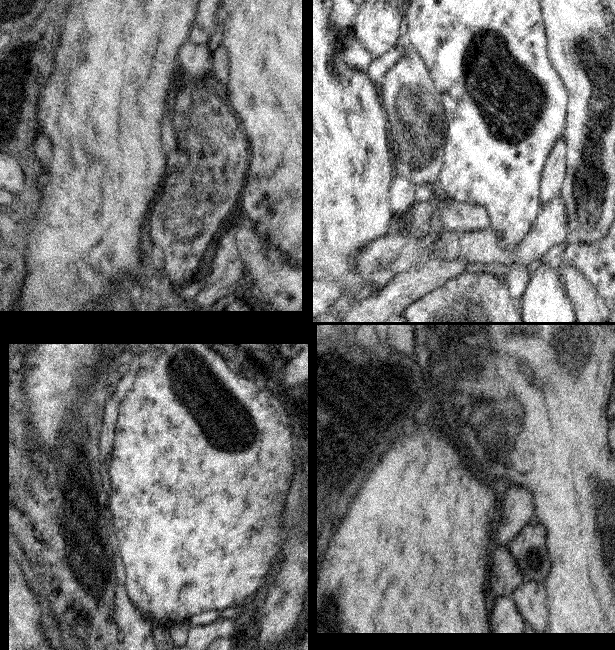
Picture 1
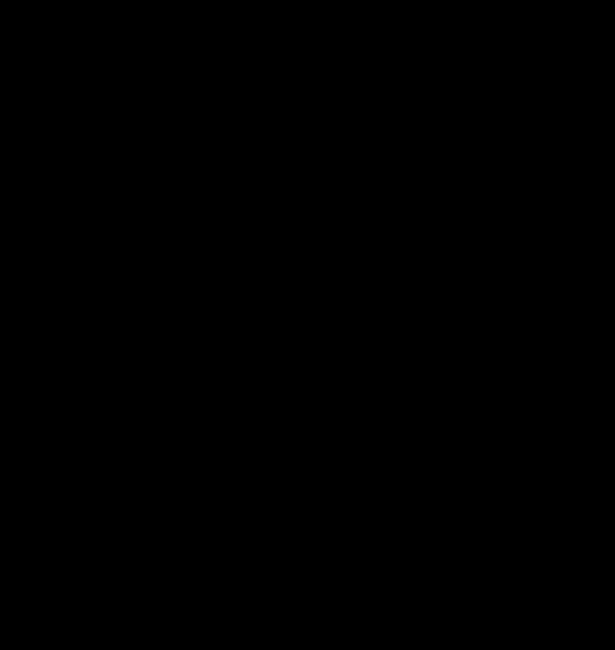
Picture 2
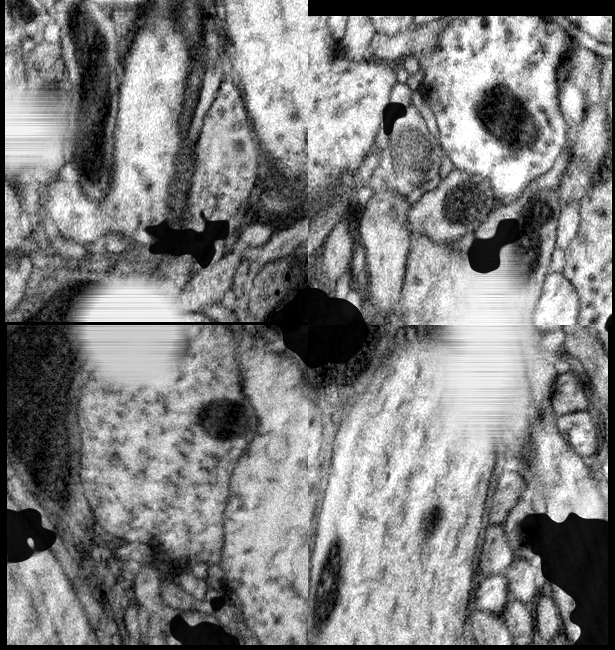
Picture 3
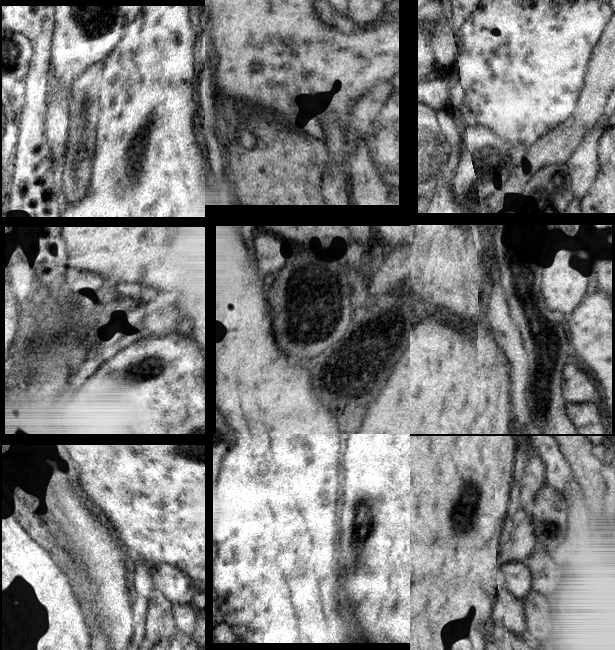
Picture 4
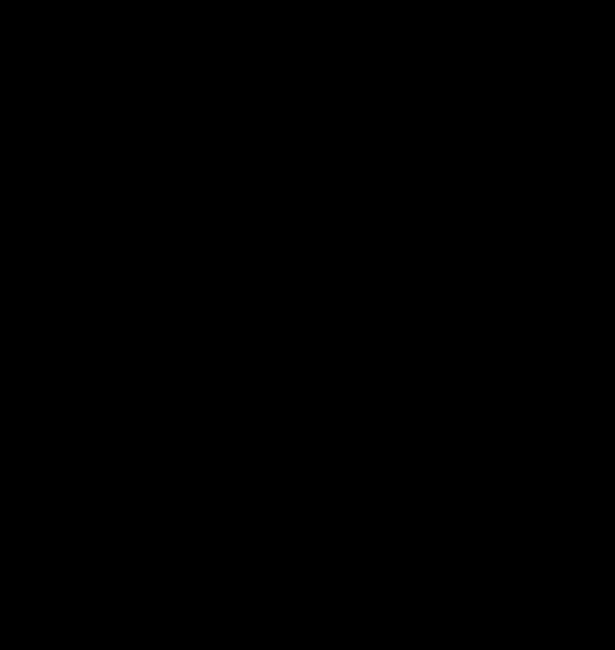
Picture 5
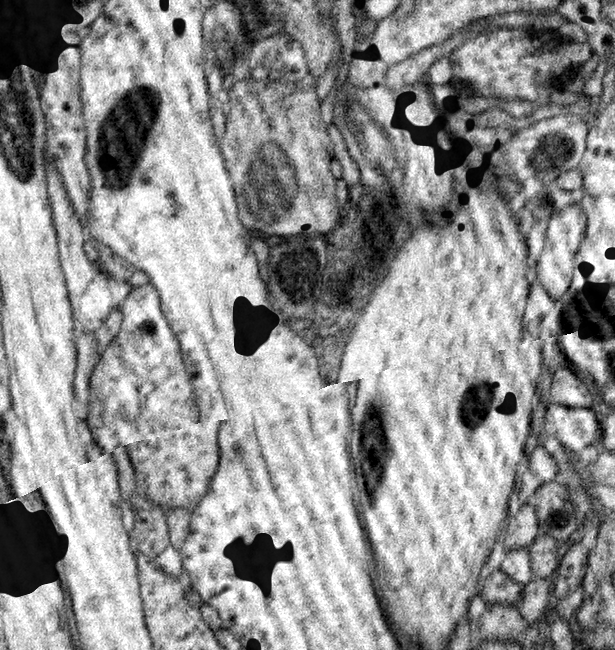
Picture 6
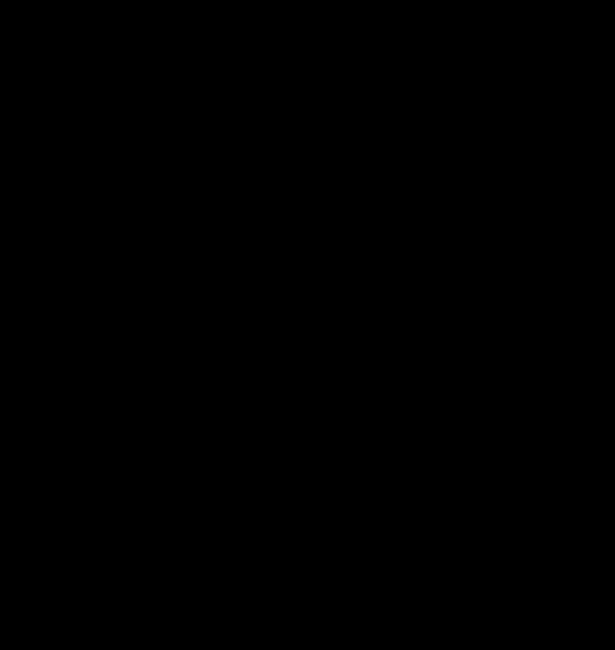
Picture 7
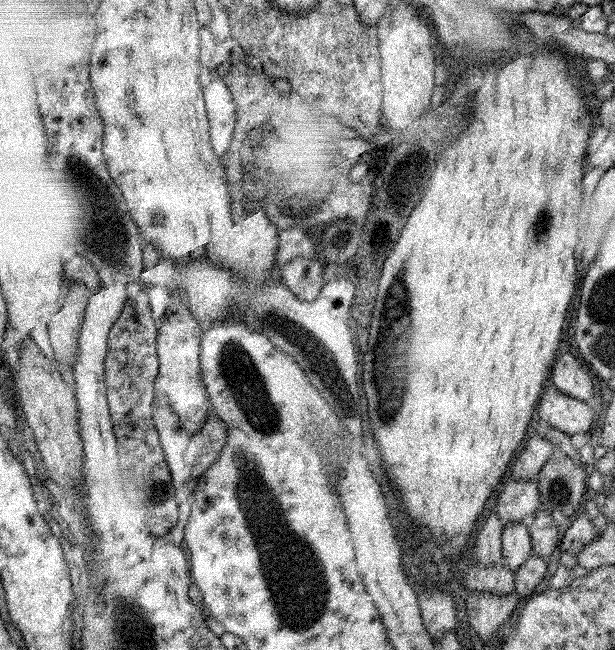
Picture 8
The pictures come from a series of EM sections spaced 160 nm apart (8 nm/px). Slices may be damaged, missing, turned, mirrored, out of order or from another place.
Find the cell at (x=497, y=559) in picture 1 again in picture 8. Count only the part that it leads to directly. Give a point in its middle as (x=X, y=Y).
(x=520, y=500)

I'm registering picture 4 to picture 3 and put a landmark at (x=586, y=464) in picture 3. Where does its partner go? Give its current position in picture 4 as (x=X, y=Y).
(x=601, y=454)

